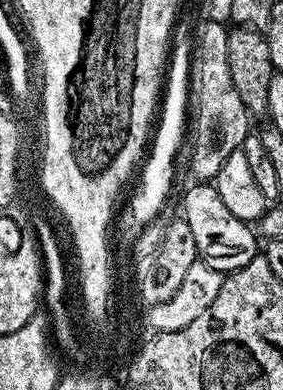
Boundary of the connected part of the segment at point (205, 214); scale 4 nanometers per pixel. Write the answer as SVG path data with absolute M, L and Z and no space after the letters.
M196 183L184 193L184 213L182 220L190 223L190 232L194 235L196 256L222 274L233 273L235 269L246 267L250 259L258 256L256 249L257 234L249 222L238 219L222 203L222 195L218 195L215 184Z

